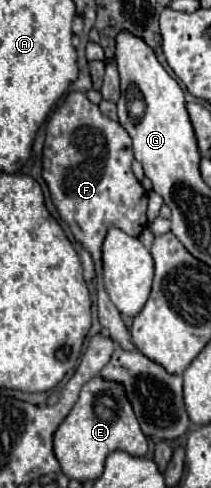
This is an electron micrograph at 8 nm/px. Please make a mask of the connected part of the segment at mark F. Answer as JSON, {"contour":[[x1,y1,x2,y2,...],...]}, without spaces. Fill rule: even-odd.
{"contour":[[71,91,53,111,47,123,47,139,43,147,43,179,49,187,51,199,59,211,59,217,69,225,73,237,91,253,97,269,97,305,99,321,109,337,125,351,133,351,129,329,125,327,121,313,109,301,105,287,101,285,101,243,109,227,119,227,127,235,137,237,147,223,147,193,131,171,133,151,131,137,117,123,105,117,95,103,81,91]]}

